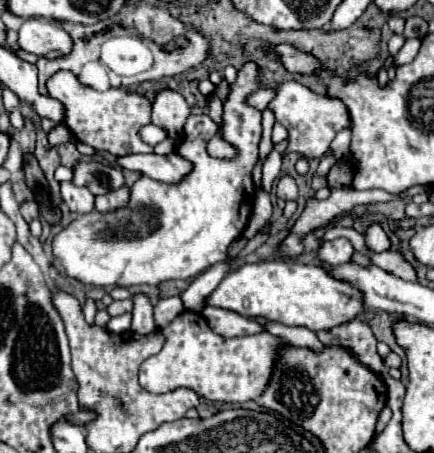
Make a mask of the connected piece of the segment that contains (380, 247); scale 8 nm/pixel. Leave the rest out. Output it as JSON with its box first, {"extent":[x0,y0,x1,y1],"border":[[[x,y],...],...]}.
{"extent":[365,224,389,252],"border":[[[379,224],[369,226],[365,240],[367,240],[367,246],[369,246],[373,252],[389,250],[389,236],[383,232],[383,228],[381,228]]]}

